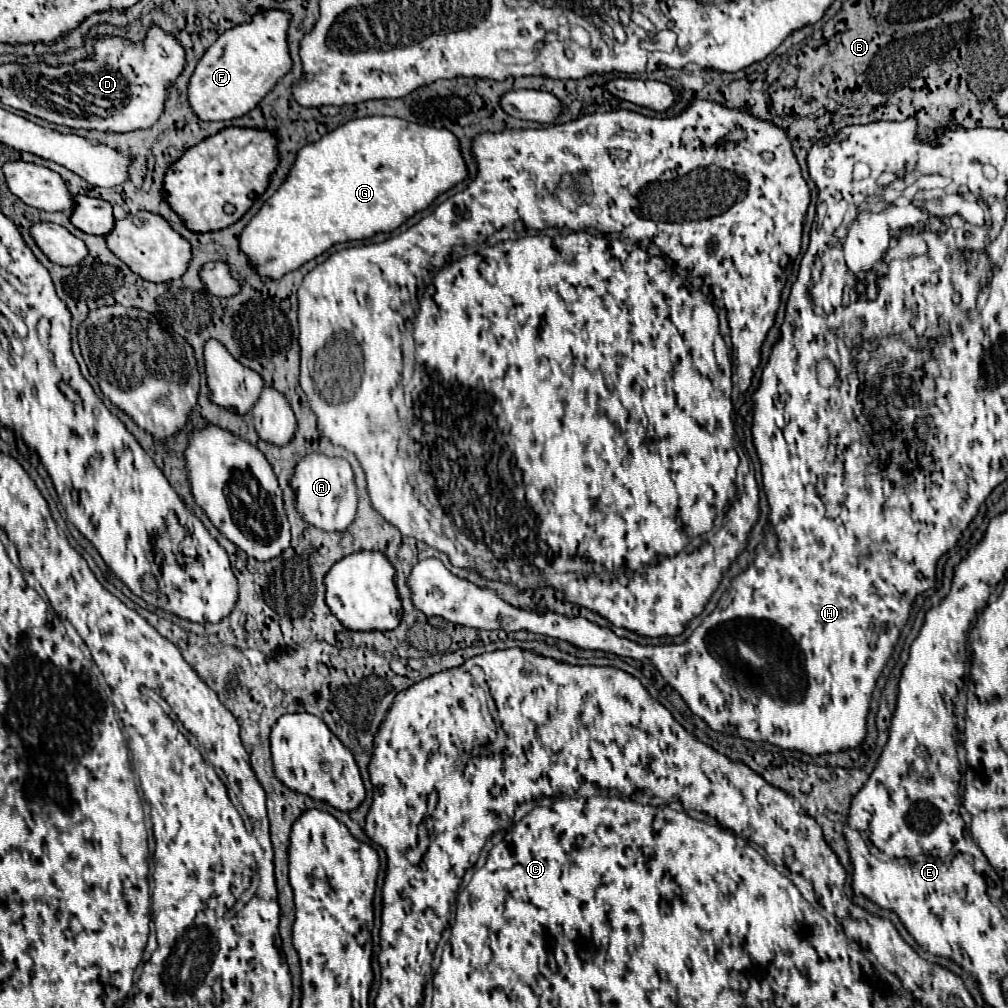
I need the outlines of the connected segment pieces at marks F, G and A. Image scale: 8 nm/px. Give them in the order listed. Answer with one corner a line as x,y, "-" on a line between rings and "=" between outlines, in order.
260,8
248,22
226,30
198,62
190,86
188,100
200,120
232,120
248,114
276,86
276,82
292,70
288,50
290,12
=
368,116
368,118
356,118
350,120
342,126
338,126
336,130
332,130
330,134
322,136
318,142
314,144
306,144
298,156
296,162
290,168
290,174
286,178
286,182
280,186
280,190
268,198
264,202
264,206
258,210
258,214
248,222
248,226
244,228
242,236
240,236
240,250
244,254
248,254
252,258
252,262
258,266
258,272
262,276
268,278
282,278
286,272
300,268
302,264
306,264
308,260
320,256
324,250
328,250
330,246
338,244
338,242
352,242
352,240
366,240
372,238
374,234
380,232
392,232
394,228
398,228
402,222
406,222
410,216
414,216
420,210
426,210
442,192
450,190
452,186
456,186
458,182
462,182
468,176
468,168
464,162
464,156
460,152
460,142
458,138
454,138
454,134
450,134
450,130
442,130
442,128
434,128
434,126
422,126
422,124
414,124
414,122
406,122
402,118
392,118
392,116
=
318,452
308,454
294,468
294,478
290,484
296,490
296,508
308,524
332,532
332,530
346,530
354,522
358,494
354,470
348,464
348,460
330,458

